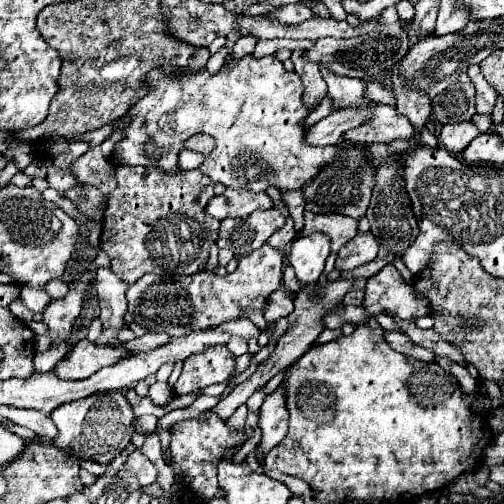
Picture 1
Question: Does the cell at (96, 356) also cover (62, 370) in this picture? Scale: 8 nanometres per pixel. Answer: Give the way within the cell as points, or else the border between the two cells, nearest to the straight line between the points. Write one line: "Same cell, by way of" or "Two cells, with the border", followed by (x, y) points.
Same cell, by way of (78, 373)

